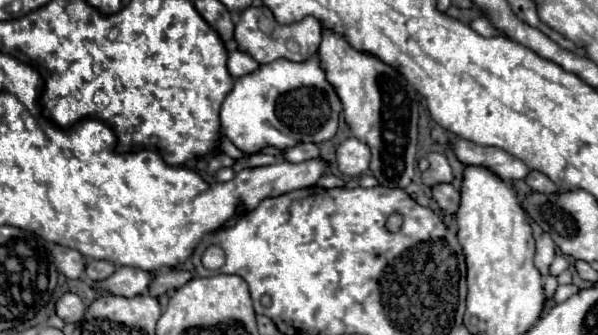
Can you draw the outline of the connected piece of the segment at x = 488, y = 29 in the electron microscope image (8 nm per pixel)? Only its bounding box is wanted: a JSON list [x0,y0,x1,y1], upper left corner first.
[469,17,497,37]

